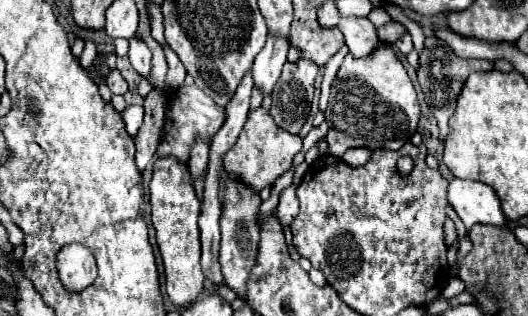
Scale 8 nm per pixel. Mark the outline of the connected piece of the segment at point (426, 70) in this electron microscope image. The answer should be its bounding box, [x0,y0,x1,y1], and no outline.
[417,38,493,140]

